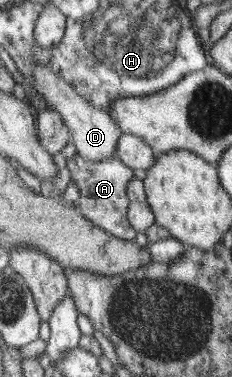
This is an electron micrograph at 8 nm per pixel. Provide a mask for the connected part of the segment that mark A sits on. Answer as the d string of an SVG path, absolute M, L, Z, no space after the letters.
M77 153L67 161L67 167L72 172L73 180L79 185L81 199L78 205L89 221L120 239L135 240L137 230L129 221L129 205L132 201L127 192L128 182L134 179L134 171L119 158L90 161Z

